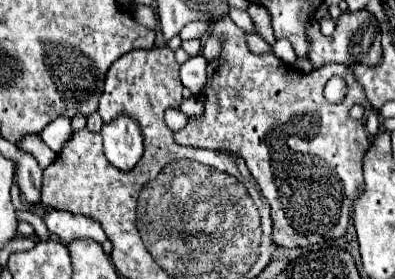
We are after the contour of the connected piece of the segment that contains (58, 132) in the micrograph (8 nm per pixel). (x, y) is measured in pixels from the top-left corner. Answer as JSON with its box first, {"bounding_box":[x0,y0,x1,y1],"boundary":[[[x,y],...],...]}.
{"bounding_box":[40,117,72,153],"boundary":[[[58,117],[52,123],[46,125],[46,129],[40,133],[42,141],[54,151],[60,153],[62,145],[66,145],[68,137],[72,137],[72,129],[70,129],[70,121],[66,117]]]}

